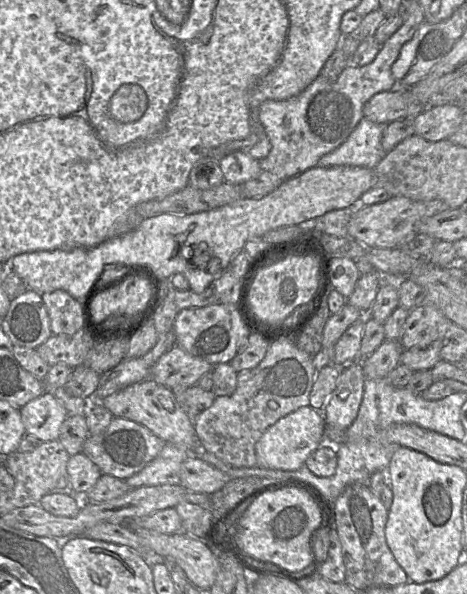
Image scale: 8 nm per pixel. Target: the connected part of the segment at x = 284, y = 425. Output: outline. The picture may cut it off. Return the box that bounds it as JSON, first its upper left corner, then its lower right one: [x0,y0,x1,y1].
[255,406,325,471]

